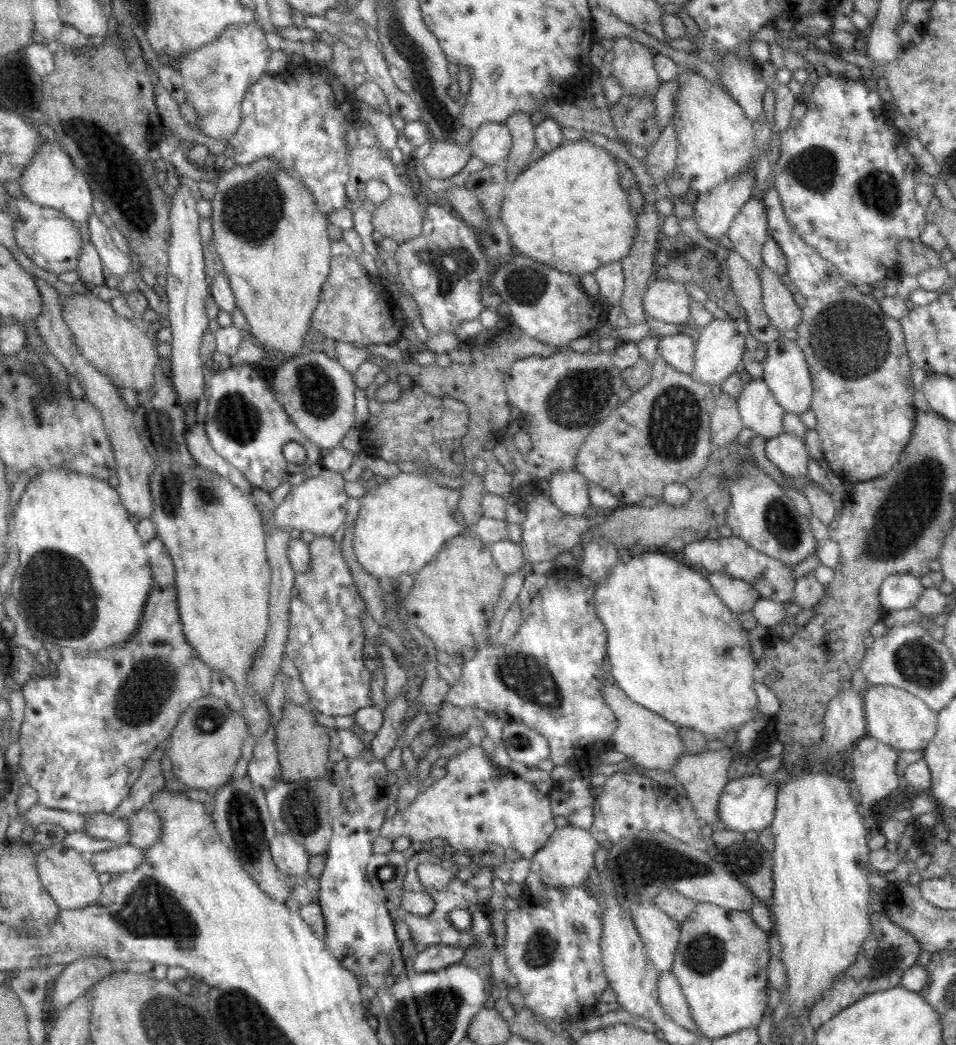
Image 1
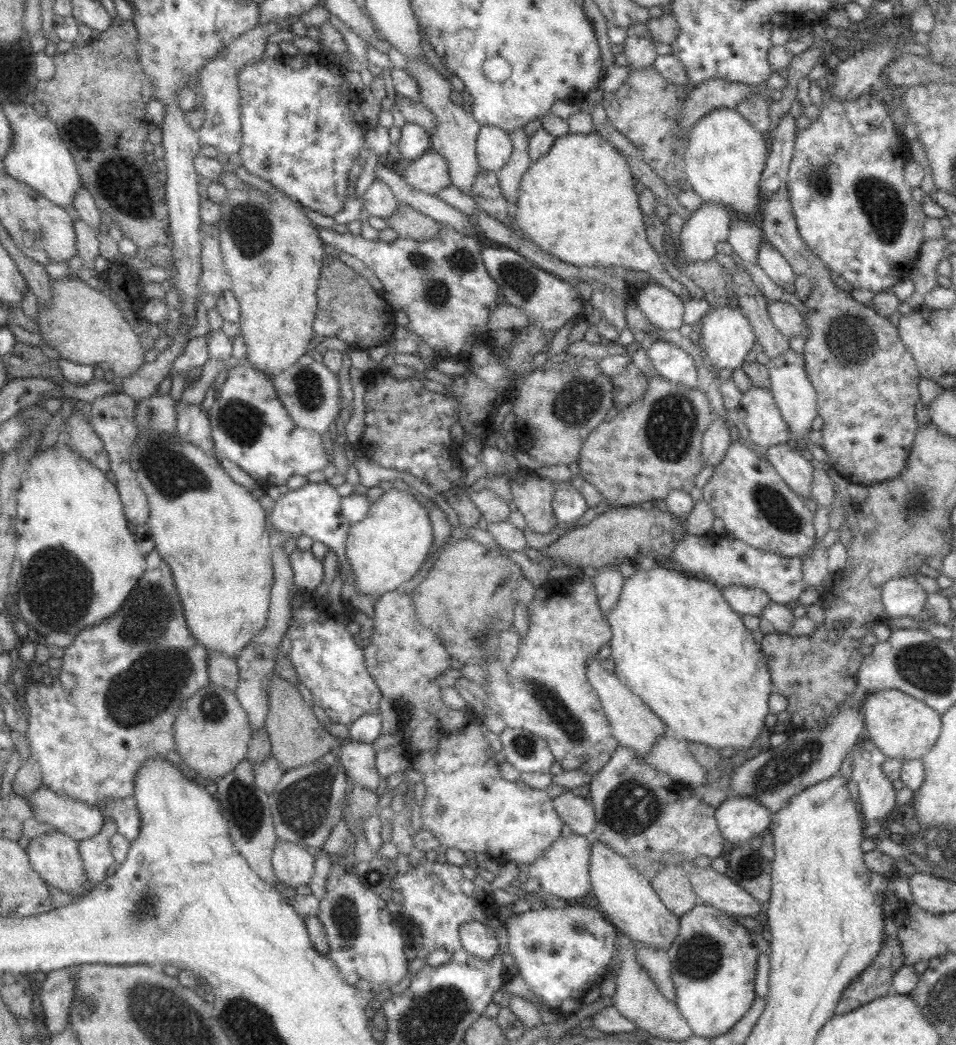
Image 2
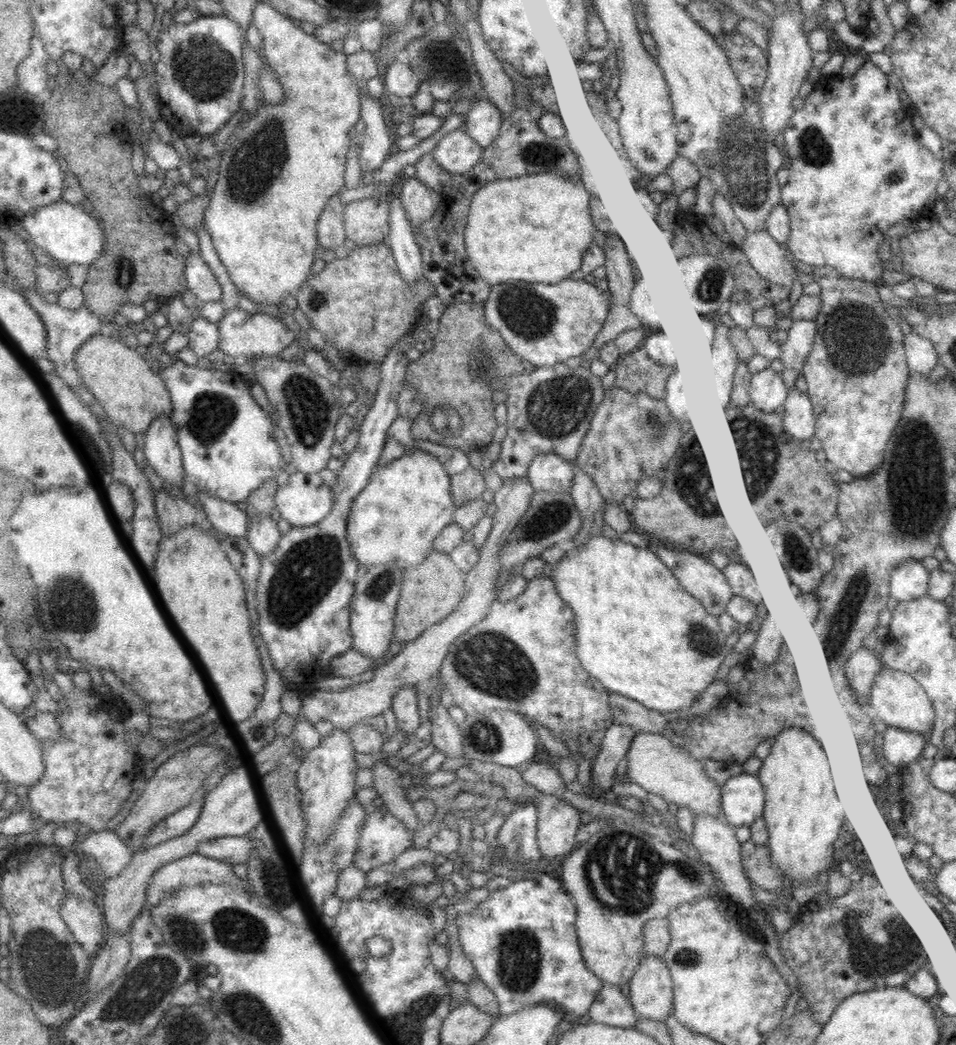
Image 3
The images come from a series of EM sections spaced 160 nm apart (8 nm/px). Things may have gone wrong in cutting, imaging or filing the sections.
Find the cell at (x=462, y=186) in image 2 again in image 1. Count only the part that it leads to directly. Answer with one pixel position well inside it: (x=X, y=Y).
(x=407, y=43)

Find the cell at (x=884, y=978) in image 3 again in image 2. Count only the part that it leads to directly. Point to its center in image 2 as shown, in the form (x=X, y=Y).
(x=875, y=981)

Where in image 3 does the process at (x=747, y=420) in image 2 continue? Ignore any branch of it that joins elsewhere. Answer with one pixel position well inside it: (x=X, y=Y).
(x=768, y=391)

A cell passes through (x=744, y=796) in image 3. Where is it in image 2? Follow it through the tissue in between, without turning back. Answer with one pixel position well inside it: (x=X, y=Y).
(x=740, y=820)

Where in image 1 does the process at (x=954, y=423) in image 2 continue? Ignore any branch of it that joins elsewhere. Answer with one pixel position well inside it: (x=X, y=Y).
(x=945, y=397)

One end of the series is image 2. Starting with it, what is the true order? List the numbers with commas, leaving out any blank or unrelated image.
2, 1, 3

